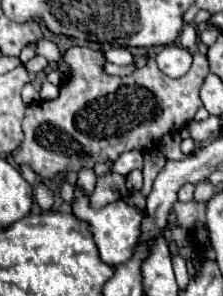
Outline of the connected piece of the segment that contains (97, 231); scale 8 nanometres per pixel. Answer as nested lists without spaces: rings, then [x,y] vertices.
[[[68,173],[66,181],[74,187],[72,213],[80,221],[86,221],[90,225],[102,261],[106,261],[108,265],[124,265],[126,261],[130,261],[130,257],[134,257],[134,253],[138,251],[138,237],[142,237],[142,213],[144,211],[134,209],[134,205],[128,205],[124,199],[108,203],[102,209],[94,209],[90,205],[90,195],[78,185],[78,173]]]

